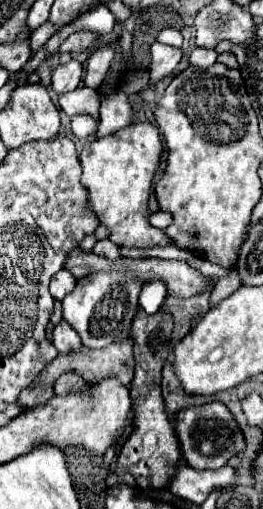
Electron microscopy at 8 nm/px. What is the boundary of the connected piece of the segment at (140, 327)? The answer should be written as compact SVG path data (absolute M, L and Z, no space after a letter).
M138 310L134 324L132 324L136 372L134 372L130 396L132 396L136 416L134 416L134 432L126 440L118 456L118 470L130 472L140 490L166 488L166 480L174 476L174 464L178 464L180 460L176 432L164 410L164 400L160 392L160 372L162 372L166 358L172 354L172 326L174 326L174 320L164 310L158 310L152 316Z

